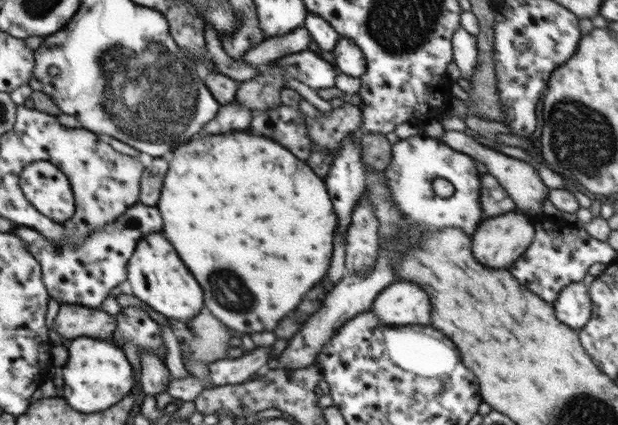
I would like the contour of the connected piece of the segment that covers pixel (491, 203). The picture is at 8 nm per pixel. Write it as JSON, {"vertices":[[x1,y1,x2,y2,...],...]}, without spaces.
{"vertices":[[483,173,481,177,481,209,486,219,516,211,516,204,511,195,499,184,491,174]]}

